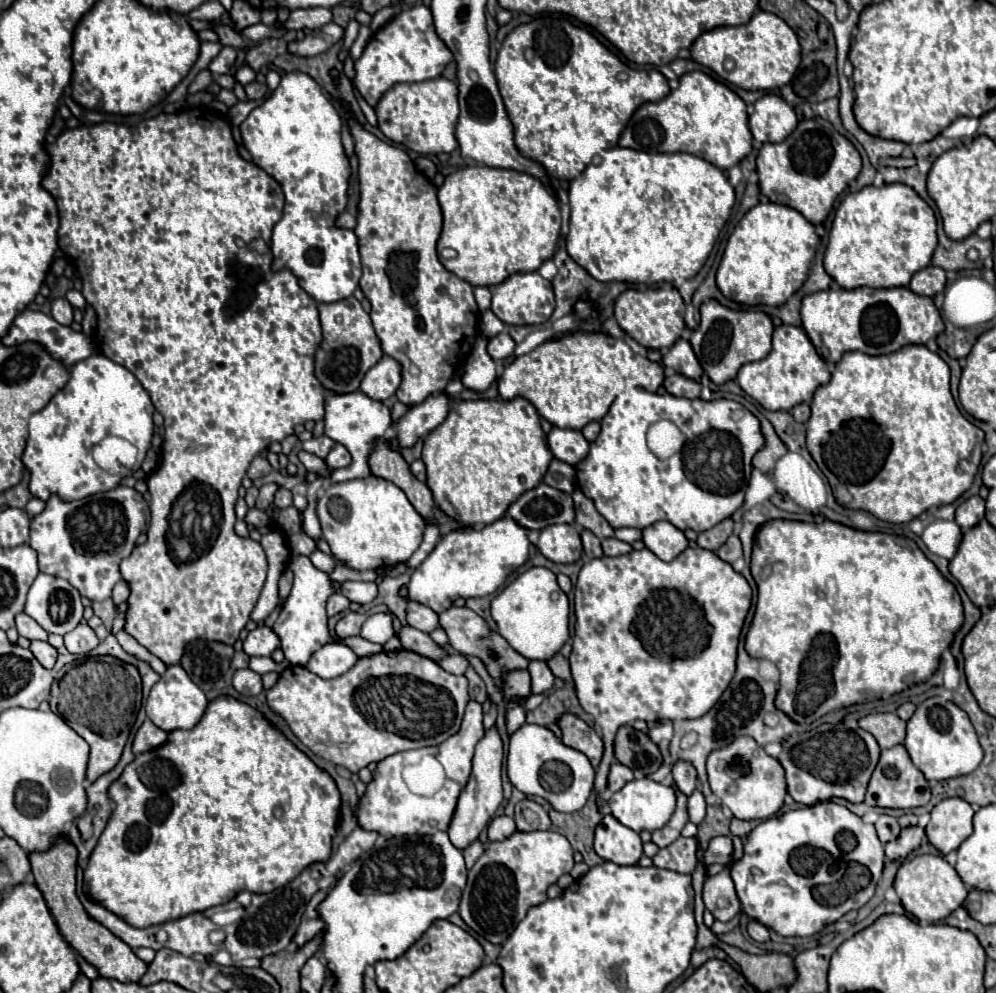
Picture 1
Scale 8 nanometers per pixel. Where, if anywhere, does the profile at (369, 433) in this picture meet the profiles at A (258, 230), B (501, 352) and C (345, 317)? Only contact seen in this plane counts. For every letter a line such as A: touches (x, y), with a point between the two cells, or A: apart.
A: touches (324, 405)
B: apart
C: touches (343, 394)

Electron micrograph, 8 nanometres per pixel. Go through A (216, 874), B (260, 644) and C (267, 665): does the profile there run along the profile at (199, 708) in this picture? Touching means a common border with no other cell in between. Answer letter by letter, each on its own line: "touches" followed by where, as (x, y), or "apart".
A: touches (196, 723)
B: apart
C: apart

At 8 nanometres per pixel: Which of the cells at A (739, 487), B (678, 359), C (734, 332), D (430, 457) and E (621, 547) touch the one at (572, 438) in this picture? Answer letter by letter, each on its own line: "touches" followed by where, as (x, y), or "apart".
A: touches (585, 456)
B: apart
C: apart
D: touches (548, 446)
E: apart

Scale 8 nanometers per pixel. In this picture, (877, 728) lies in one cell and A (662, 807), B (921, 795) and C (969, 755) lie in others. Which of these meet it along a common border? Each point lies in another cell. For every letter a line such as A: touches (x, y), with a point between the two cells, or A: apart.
A: apart
B: touches (891, 746)
C: touches (905, 732)

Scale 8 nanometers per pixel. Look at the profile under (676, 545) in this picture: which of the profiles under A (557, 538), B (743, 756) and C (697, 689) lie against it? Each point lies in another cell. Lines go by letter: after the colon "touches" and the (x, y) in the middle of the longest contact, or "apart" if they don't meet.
A: apart
B: apart
C: touches (660, 558)

